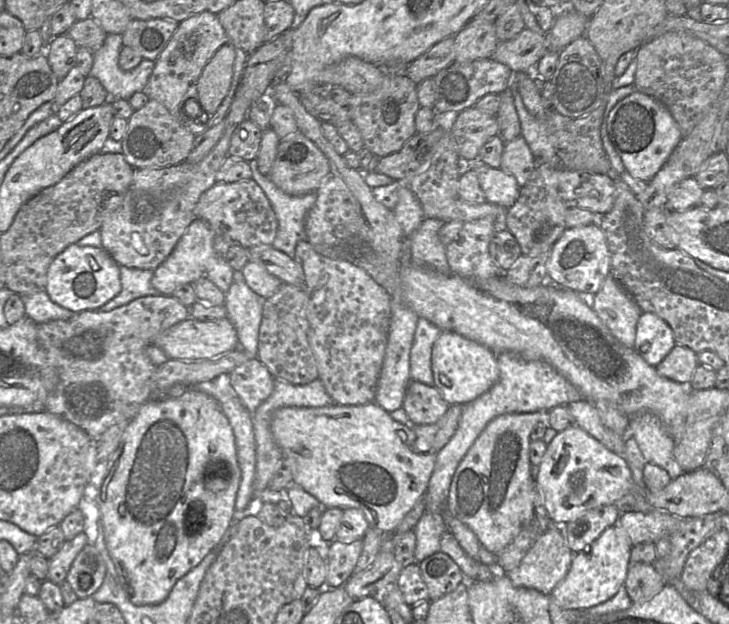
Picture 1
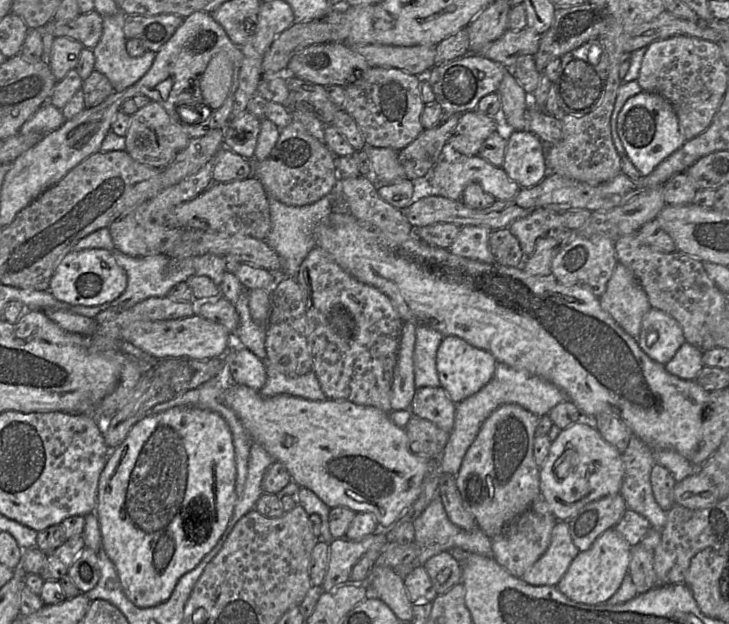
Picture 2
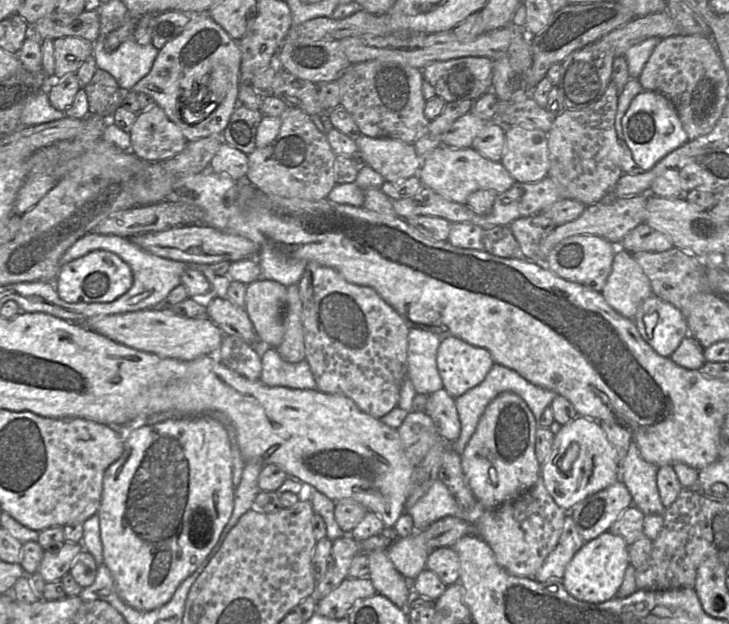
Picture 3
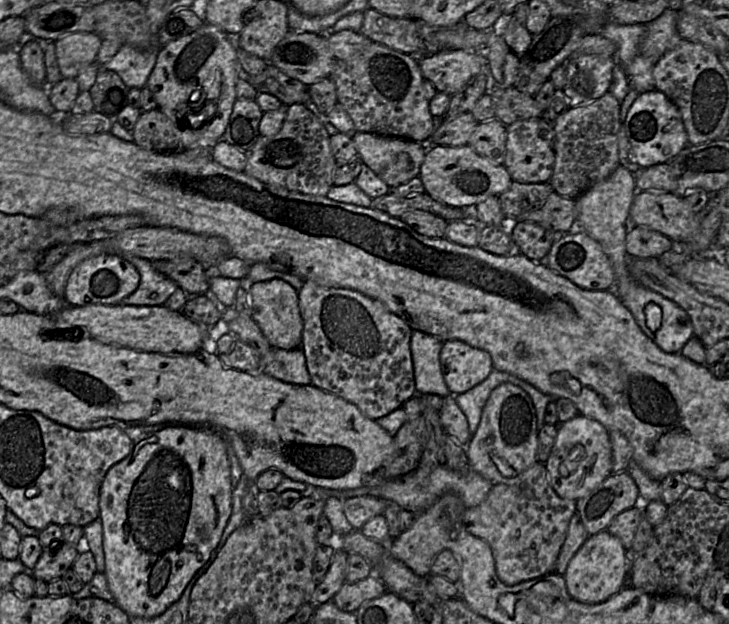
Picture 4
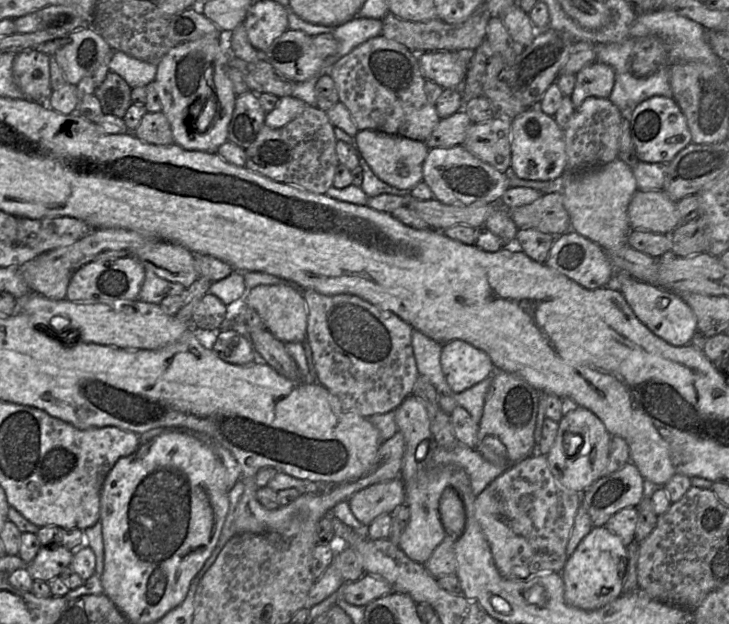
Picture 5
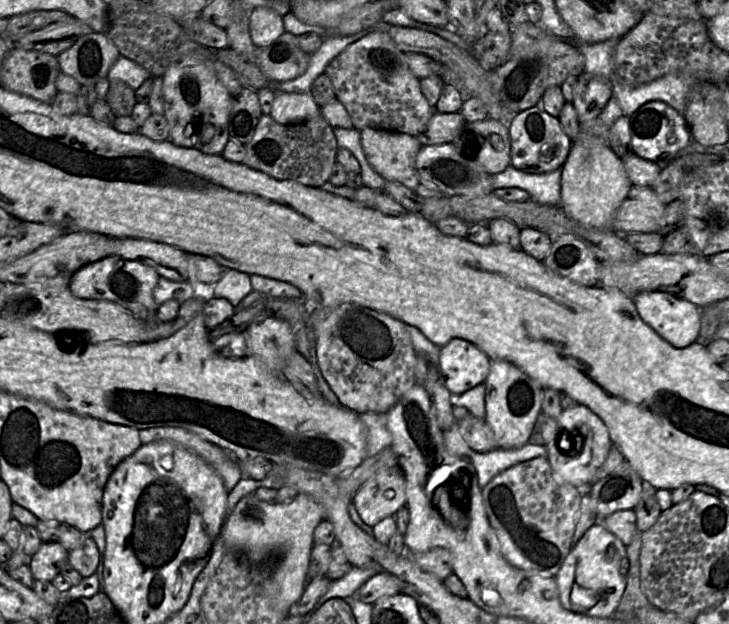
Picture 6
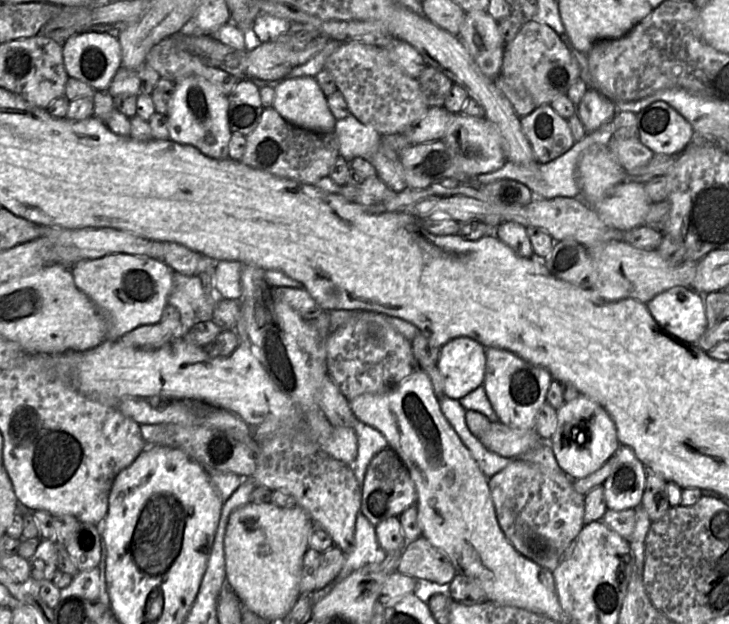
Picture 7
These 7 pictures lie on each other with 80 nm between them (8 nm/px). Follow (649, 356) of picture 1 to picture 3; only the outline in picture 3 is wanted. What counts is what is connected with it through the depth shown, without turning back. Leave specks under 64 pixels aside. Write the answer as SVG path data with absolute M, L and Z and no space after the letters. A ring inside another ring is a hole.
M653 294L641 303L633 320L641 337L662 357L671 356L689 334L683 313Z

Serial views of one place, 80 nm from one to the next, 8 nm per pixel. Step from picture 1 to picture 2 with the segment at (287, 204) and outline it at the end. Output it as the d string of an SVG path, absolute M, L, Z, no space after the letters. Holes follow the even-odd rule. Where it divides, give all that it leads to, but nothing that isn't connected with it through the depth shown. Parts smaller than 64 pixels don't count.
M268 196L271 228L264 240L281 258L282 270L275 273L276 279L294 277L308 253L316 246L317 228L331 210L331 196L305 206L289 206Z

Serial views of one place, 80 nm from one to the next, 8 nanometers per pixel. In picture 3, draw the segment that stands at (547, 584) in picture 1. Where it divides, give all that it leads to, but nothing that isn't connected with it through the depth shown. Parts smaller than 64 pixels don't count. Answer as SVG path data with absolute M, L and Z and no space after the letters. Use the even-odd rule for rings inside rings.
M567 513L556 547L547 556L533 578L539 582L547 581L550 578L562 579L567 565L584 543L575 527L573 518Z

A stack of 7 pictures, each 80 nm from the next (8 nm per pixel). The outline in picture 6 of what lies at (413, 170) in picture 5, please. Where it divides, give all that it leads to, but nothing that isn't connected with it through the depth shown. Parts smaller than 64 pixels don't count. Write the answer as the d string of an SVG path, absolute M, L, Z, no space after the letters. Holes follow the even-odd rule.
M366 128L360 131L360 140L367 161L377 174L415 190L419 184L415 163L422 147L417 137Z

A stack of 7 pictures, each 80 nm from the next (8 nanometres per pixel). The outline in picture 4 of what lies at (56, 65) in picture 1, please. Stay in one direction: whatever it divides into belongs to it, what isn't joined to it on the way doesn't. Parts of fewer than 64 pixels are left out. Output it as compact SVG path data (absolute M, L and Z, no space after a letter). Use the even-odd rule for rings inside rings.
M94 32L73 33L55 41L62 77L76 78L85 67L95 63L101 45L101 37Z

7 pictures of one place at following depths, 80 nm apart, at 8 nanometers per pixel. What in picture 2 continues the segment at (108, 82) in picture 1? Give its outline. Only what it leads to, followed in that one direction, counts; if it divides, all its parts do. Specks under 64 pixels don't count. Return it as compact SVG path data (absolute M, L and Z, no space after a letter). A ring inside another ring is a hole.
M119 11L102 17L102 36L92 48L94 69L108 78L116 93L136 84L150 70L157 54L146 51L140 57L129 56L123 29L126 16Z

